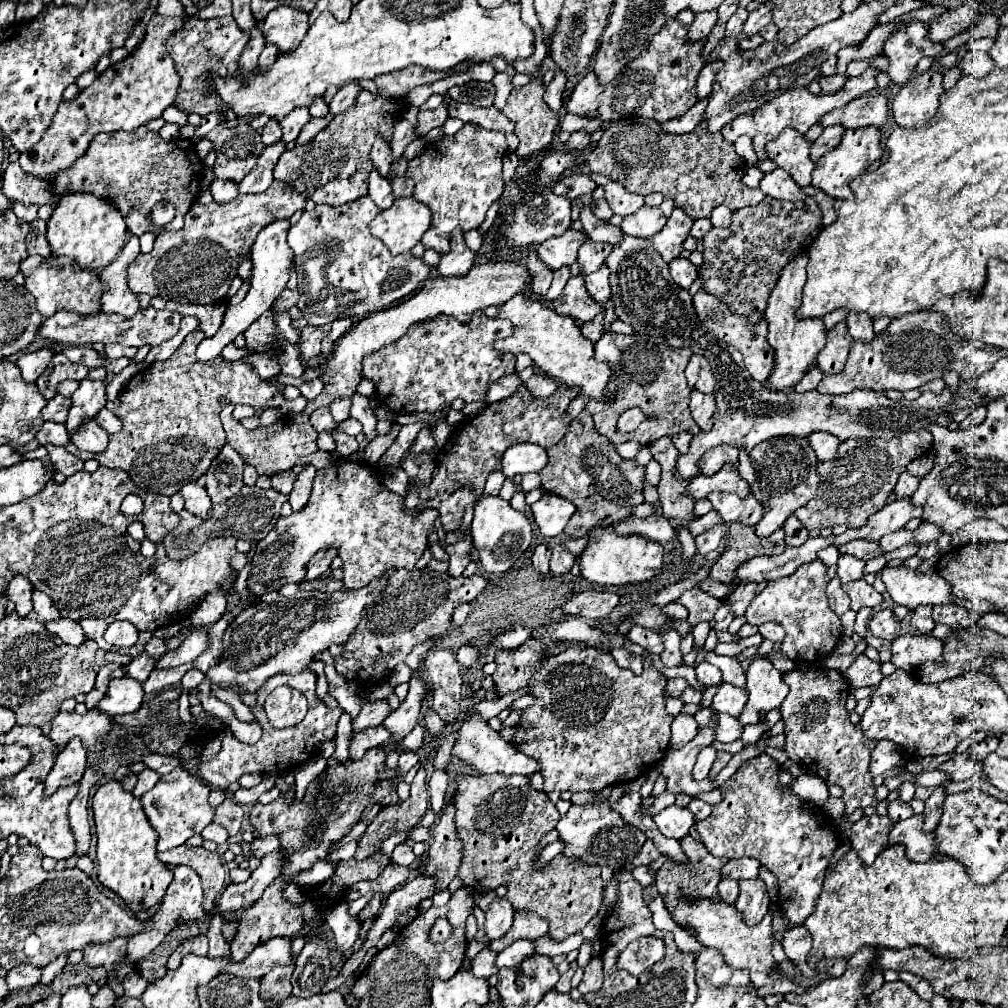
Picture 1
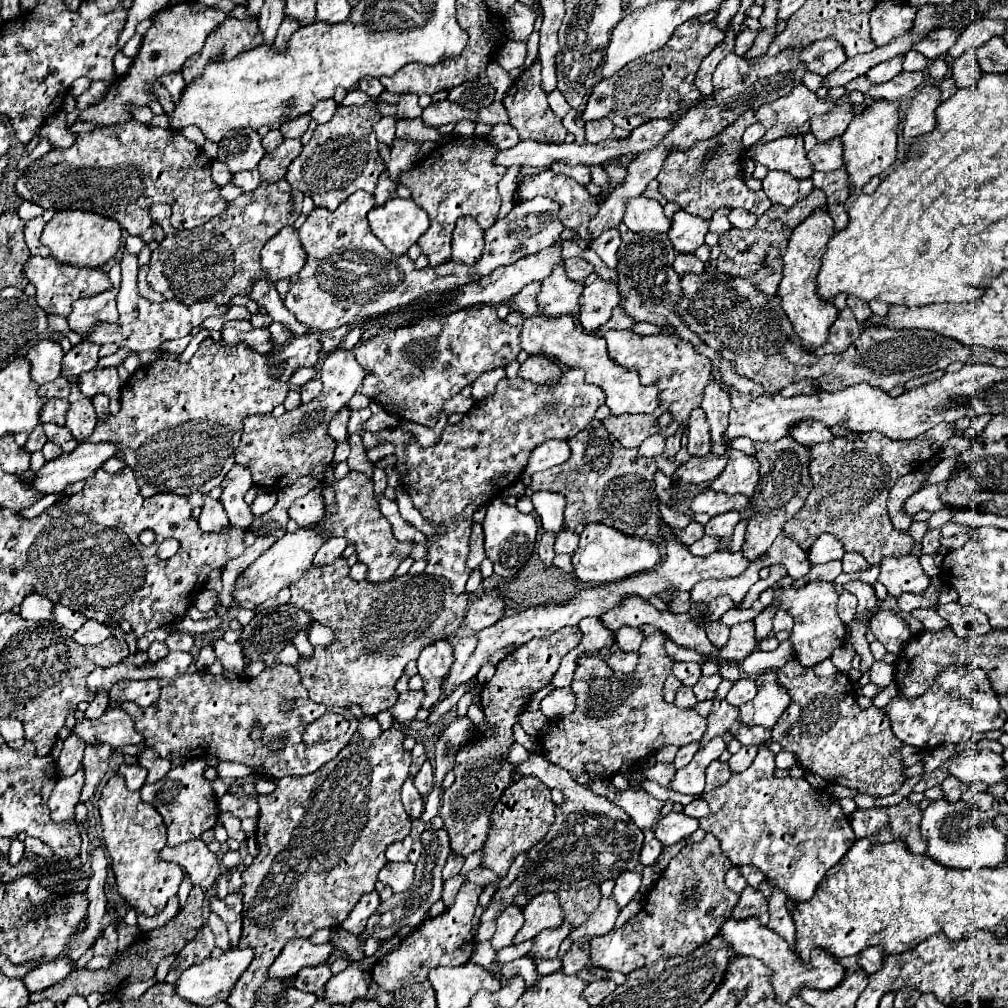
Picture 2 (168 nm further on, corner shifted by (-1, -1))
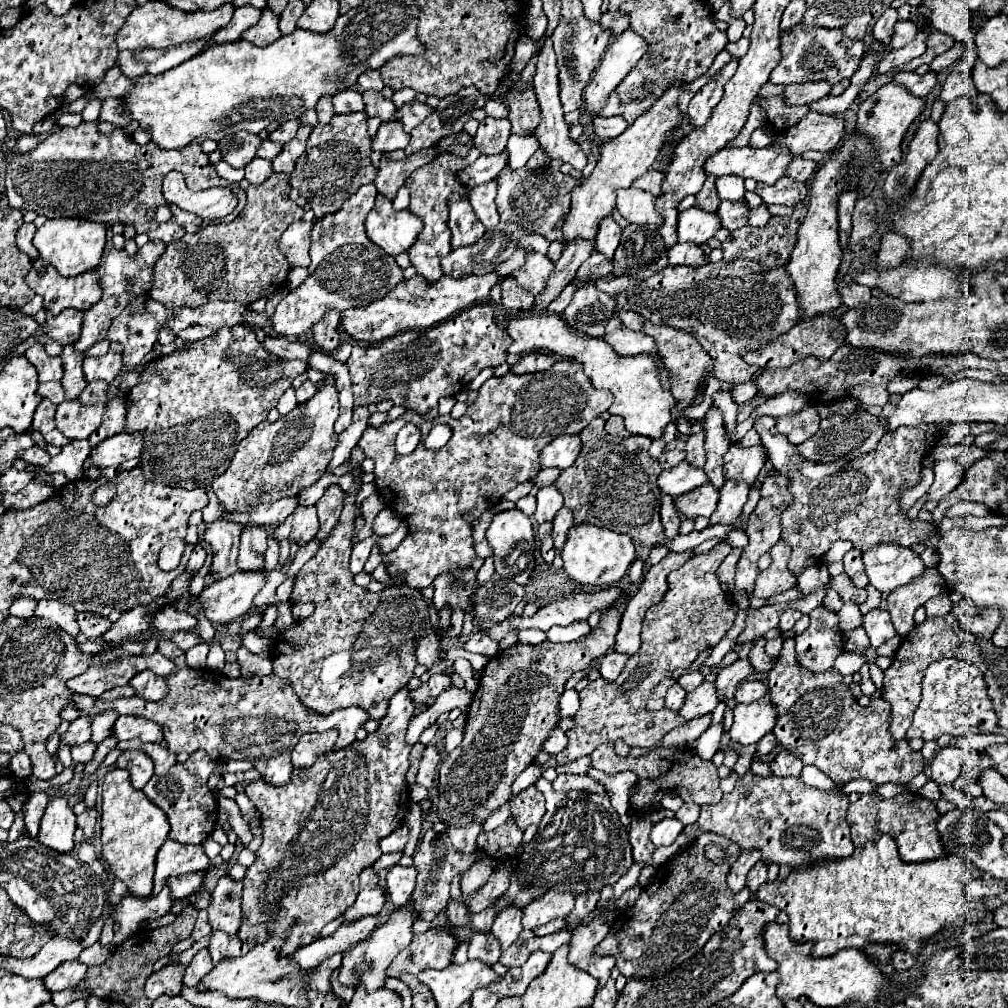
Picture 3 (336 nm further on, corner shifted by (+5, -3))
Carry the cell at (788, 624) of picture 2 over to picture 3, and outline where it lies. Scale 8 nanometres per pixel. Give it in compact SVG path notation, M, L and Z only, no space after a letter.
M793 609L783 611L783 615L779 617L779 629L781 629L781 631L791 631L793 625L795 625L795 621L797 621L801 615L803 615L803 613L793 611Z

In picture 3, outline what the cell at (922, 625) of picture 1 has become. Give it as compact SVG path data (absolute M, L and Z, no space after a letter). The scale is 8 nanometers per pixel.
M927 569L913 583L899 587L887 597L887 611L891 613L893 625L901 637L905 637L913 629L913 613L931 597L941 595L945 579L937 569Z

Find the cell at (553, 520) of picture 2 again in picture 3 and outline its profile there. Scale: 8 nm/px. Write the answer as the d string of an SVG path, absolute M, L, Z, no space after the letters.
M543 487L537 493L537 509L535 509L535 521L545 523L553 521L557 511L563 507L563 495L555 487Z

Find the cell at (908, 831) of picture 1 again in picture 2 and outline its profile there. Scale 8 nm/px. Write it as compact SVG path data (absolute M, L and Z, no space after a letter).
M945 799L933 801L923 811L921 835L929 841L927 855L945 867L997 869L999 865L1007 865L1007 857L1005 857L1007 837L999 829L995 829L995 825L989 821L989 817L981 809L975 809L975 805L967 801L955 801L955 803Z

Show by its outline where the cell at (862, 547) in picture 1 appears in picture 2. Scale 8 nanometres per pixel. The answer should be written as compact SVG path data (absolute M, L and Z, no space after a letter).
M937 425L915 439L893 441L881 433L863 433L859 441L849 443L845 439L833 439L811 447L809 475L813 481L811 493L805 499L801 511L783 525L783 533L799 543L803 551L809 551L813 541L821 533L831 533L843 541L845 551L861 553L871 565L877 565L883 557L901 557L911 553L915 541L907 531L897 531L887 515L887 495L895 481L929 461L941 445L955 435L955 425Z

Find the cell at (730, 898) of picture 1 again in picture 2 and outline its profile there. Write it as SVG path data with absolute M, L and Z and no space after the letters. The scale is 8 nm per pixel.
M733 865L733 867L729 869L729 873L725 875L725 883L727 883L727 887L729 887L731 891L735 891L735 893L741 893L741 891L747 887L745 877L739 873L739 865Z

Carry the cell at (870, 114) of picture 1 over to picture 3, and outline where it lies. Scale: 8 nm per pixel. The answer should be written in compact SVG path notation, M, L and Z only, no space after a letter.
M809 111L809 115L801 119L801 123L791 127L787 135L783 133L775 137L775 141L783 143L795 157L809 149L829 153L839 143L839 133L843 133L843 129L845 129L843 119Z

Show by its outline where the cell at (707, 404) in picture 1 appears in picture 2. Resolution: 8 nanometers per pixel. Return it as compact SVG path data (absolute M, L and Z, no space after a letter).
M695 409L691 413L687 429L689 429L689 443L687 443L689 453L697 457L707 455L711 451L711 437L709 437L709 425L703 409Z

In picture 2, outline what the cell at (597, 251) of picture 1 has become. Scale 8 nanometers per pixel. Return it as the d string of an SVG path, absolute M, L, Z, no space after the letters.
M607 229L599 239L593 241L591 249L611 267L617 267L617 249L621 245L621 233L619 229Z

